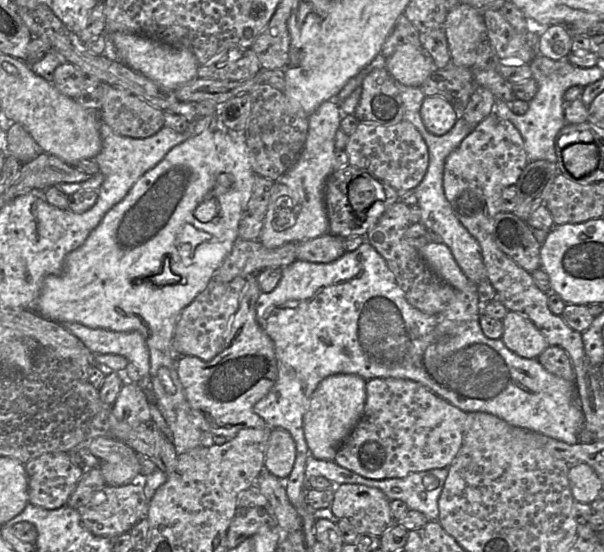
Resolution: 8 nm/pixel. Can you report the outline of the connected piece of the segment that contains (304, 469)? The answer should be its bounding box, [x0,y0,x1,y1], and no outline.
[253,241,583,522]

